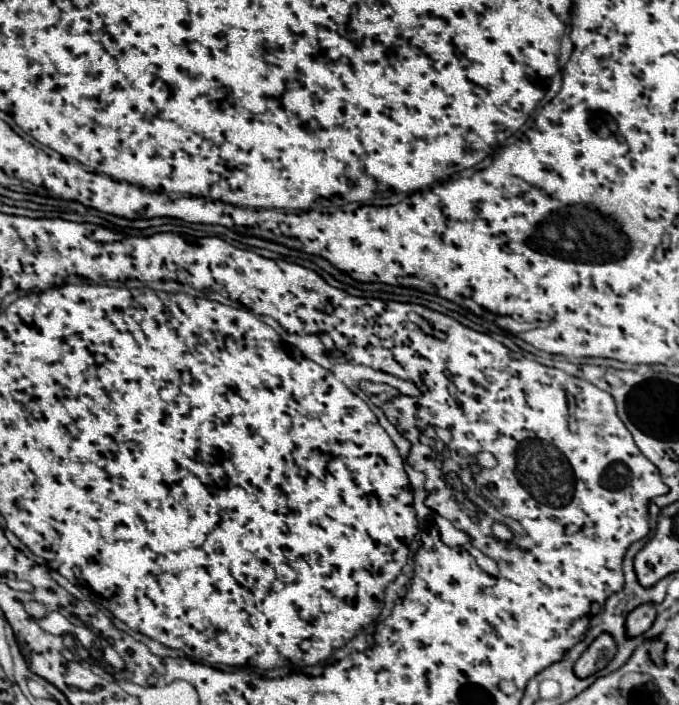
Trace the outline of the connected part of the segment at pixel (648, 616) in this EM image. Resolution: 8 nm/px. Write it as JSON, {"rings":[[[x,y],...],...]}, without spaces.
{"rings":[[[649,603],[643,607],[637,607],[627,615],[627,621],[625,621],[627,637],[643,635],[653,625],[653,621],[655,621],[655,607],[651,607]]]}

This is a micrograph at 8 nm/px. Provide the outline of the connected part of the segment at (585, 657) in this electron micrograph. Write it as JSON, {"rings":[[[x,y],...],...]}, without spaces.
{"rings":[[[607,633],[599,635],[599,637],[589,645],[589,649],[577,659],[577,663],[575,663],[575,667],[573,667],[575,675],[577,675],[579,679],[585,679],[585,677],[589,677],[589,675],[595,675],[599,669],[603,669],[603,667],[613,659],[615,651],[617,651],[617,645],[615,645],[613,637],[607,635]]]}

